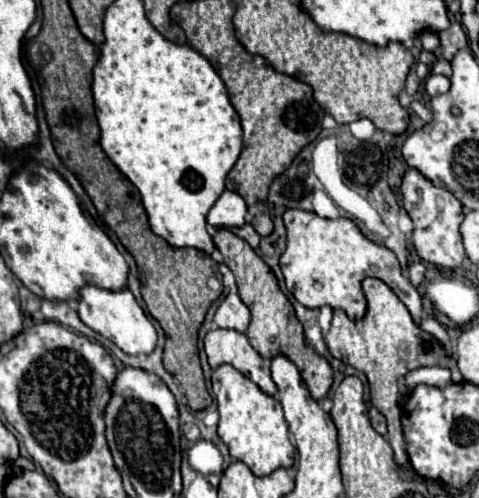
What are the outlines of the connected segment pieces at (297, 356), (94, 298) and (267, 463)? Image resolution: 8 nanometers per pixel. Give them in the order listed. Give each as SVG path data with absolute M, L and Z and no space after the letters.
M219 229L217 235L213 237L217 249L221 251L225 265L233 271L235 279L237 279L237 287L239 287L239 295L241 301L249 307L251 311L251 325L247 329L247 337L249 343L253 343L253 349L271 359L279 353L285 353L301 371L303 381L307 383L313 399L323 399L333 383L333 369L329 365L329 361L325 357L321 357L313 347L305 345L305 335L303 335L303 325L299 323L299 319L295 317L295 309L291 305L291 301L287 299L287 295L279 289L277 277L273 275L273 271L265 265L265 261L251 249L251 245L237 237L233 231L229 229Z
M89 285L89 287L83 287L79 293L81 293L81 299L79 299L77 311L85 325L89 325L93 331L113 341L127 355L153 353L153 349L157 347L157 331L129 289L115 293L115 291L105 291L101 287Z
M219 365L213 371L211 381L221 415L219 437L229 447L231 457L247 463L255 475L269 475L279 467L291 467L295 449L289 441L289 427L279 401L263 393L249 377L245 377L233 365Z

